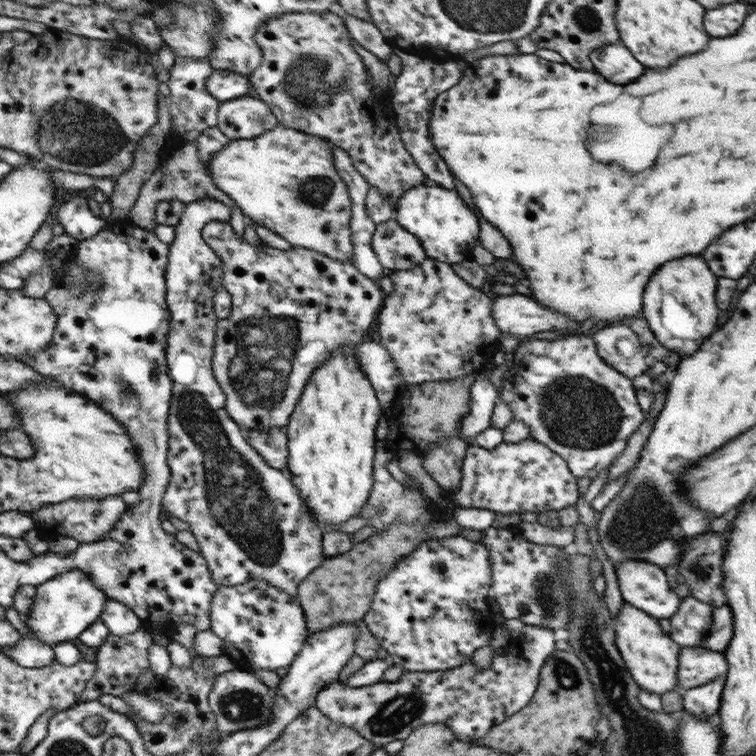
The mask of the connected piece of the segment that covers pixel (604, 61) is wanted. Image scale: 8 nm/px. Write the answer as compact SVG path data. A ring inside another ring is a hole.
M620 43L601 46L590 54L595 69L616 84L630 84L644 74L644 66Z

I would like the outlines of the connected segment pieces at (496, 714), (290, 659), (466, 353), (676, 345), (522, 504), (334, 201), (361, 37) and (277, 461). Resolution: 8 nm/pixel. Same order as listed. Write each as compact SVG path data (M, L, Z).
M525 625L524 630L526 635L521 634L519 640L512 643L507 653L494 653L492 664L488 668L478 668L471 661L450 670L424 673L405 671L396 682L381 680L376 684L354 687L342 681L335 681L323 690L317 707L334 722L354 729L364 738L380 746L394 741L403 741L419 726L438 723L452 729L453 733L464 739L464 742L482 738L492 726L504 722L508 716L516 714L532 700L544 661L556 650L553 630L550 627Z
M254 579L244 585L228 587L221 586L215 596L212 607L213 631L225 641L226 648L241 649L244 660L251 664L252 672L262 670L280 670L289 668L299 657L306 646L306 641L312 635L305 608L298 597L286 594L284 590L270 586L264 579Z
M427 257L422 264L408 270L392 271L389 275L394 290L387 294L380 310L378 334L380 345L390 352L402 375L404 389L422 383L452 381L472 375L486 364L486 358L474 358L474 354L492 354L500 328L492 319L493 300L478 288L472 288L458 276L450 264Z
M688 256L666 262L660 266L660 270L656 270L656 278L648 282L648 290L644 290L643 318L646 318L656 340L670 352L678 353L681 358L700 350L718 324L716 276L704 260L700 256Z
M534 439L503 443L493 450L472 443L461 467L459 489L451 495L456 504L465 508L482 508L501 514L540 513L576 506L579 499L578 480L570 472L567 462Z
M281 124L258 138L233 139L208 166L217 185L260 226L280 234L295 247L317 250L340 262L353 263L350 188L336 166L334 147L325 136Z
M345 11L340 14L346 28L349 30L351 38L357 40L363 47L372 51L378 58L385 63L393 59L393 47L386 44L384 36L371 21L362 20L350 16Z
M288 427L277 428L275 432L270 430L248 430L246 435L252 446L267 459L273 467L283 471L289 471L290 450L288 449Z

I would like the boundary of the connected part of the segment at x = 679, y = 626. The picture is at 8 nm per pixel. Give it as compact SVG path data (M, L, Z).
M684 597L679 610L670 617L670 637L683 647L700 646L711 625L714 607L694 597Z

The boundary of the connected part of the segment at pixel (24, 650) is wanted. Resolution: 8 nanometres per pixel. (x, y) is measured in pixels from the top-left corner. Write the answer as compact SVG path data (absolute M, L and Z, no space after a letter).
M23 638L16 646L2 649L22 666L45 667L58 661L54 645L36 638Z

